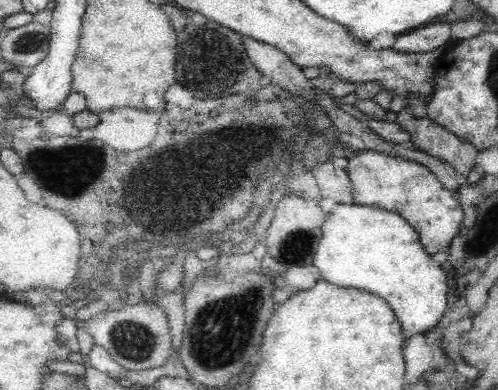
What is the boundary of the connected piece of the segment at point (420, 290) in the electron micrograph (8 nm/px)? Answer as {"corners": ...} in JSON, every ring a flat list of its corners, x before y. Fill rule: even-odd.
{"corners":[[335,203,334,210,326,214,322,234,313,258,321,278,340,288,358,288,383,298,393,310,404,334,404,344,416,334,425,334,436,326,446,310,448,283,441,265,432,259,423,246,419,234,399,214,361,204]]}

